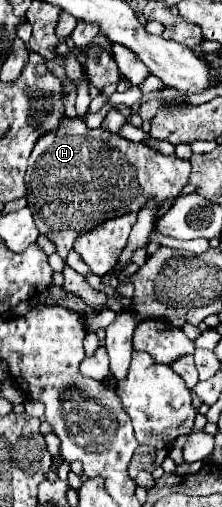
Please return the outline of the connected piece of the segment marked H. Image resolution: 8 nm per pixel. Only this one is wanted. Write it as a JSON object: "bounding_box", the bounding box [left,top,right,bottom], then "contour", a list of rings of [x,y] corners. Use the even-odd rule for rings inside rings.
{"bounding_box":[25,115,191,259],"contour":[[[63,115],[57,131],[49,131],[49,133],[41,135],[41,139],[37,139],[37,143],[35,143],[35,149],[29,159],[29,177],[27,177],[27,195],[25,197],[27,197],[27,207],[33,213],[39,233],[45,235],[57,247],[57,253],[61,255],[61,259],[67,259],[69,251],[73,249],[73,241],[83,231],[89,231],[95,225],[99,225],[107,219],[113,219],[117,215],[137,213],[147,199],[155,199],[157,203],[161,203],[163,199],[177,197],[181,193],[181,189],[187,185],[189,173],[191,173],[189,161],[177,159],[175,155],[165,157],[159,151],[147,147],[145,143],[127,141],[121,135],[109,133],[101,127],[89,129],[83,119],[79,119],[79,117],[71,119],[71,117]],[[33,163],[39,169],[37,175],[31,173]]]}

